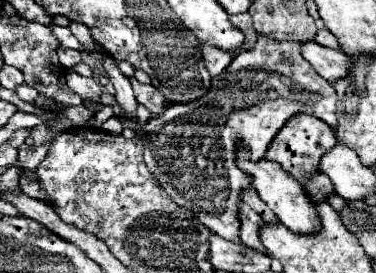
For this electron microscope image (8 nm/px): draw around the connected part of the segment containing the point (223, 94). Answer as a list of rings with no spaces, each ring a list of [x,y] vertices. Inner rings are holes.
[[[259,36],[254,48],[237,54],[235,60],[227,66],[227,70],[221,76],[213,78],[211,90],[203,98],[189,104],[169,104],[159,118],[151,118],[141,128],[141,140],[145,144],[145,164],[157,176],[159,184],[171,196],[171,200],[175,200],[179,206],[185,206],[187,210],[195,210],[197,218],[213,234],[225,240],[241,242],[237,206],[241,202],[241,190],[251,186],[251,178],[245,172],[241,172],[235,164],[237,138],[243,138],[243,142],[249,144],[253,160],[261,160],[271,140],[277,136],[277,132],[287,124],[291,116],[311,114],[335,128],[335,100],[337,96],[333,86],[325,82],[321,76],[317,76],[313,66],[303,60],[299,42],[279,42],[269,36]],[[291,88],[299,88],[299,100],[291,100],[295,94],[295,90]]]

